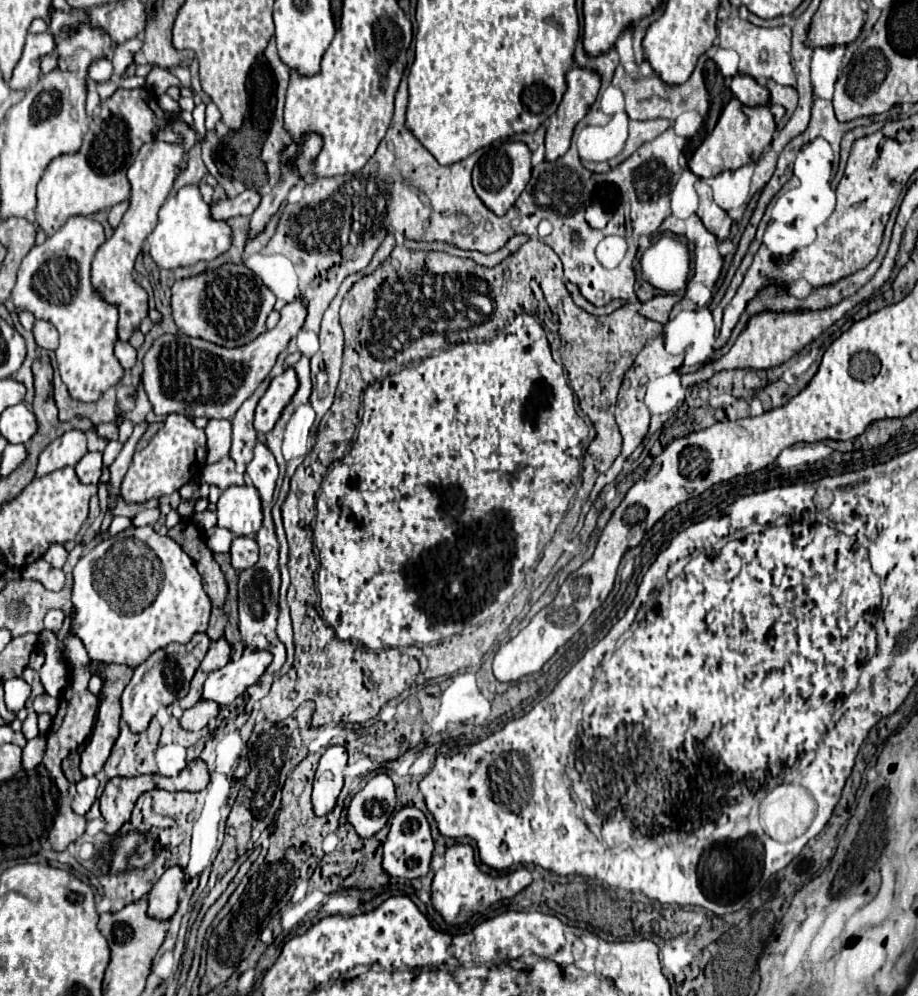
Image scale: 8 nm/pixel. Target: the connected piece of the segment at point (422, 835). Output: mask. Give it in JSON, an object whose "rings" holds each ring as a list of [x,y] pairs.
{"rings":[[[411,806],[401,808],[391,820],[391,828],[383,844],[385,872],[393,878],[421,878],[429,872],[431,854],[433,854],[433,838],[431,838],[431,830],[429,830],[429,822],[425,814]]]}

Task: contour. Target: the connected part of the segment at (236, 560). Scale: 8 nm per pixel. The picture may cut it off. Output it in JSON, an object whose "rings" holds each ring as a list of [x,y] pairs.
{"rings":[[[235,538],[233,544],[231,544],[231,564],[237,572],[243,572],[251,566],[255,566],[257,562],[257,554],[259,554],[259,548],[257,548],[257,542],[253,538]]]}

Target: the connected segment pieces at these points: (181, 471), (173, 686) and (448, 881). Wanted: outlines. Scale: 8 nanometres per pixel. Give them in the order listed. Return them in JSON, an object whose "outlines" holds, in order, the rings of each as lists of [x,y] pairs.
{"outlines":[[[[169,414],[149,444],[141,452],[133,454],[131,466],[121,482],[121,496],[127,502],[159,500],[161,496],[179,490],[185,482],[197,480],[197,474],[205,468],[205,456],[205,432],[201,428],[195,428],[187,416]]],[[[197,634],[197,638],[193,638],[193,642],[189,642],[185,646],[169,644],[165,648],[153,652],[141,666],[135,668],[131,682],[123,690],[121,720],[125,720],[133,732],[145,732],[151,718],[157,714],[157,710],[161,706],[171,706],[173,702],[185,698],[189,692],[189,682],[191,682],[195,670],[199,668],[199,662],[203,660],[205,652],[209,650],[209,644],[211,644],[211,640],[207,638],[207,634]]],[[[455,844],[445,852],[445,866],[435,872],[431,900],[435,910],[445,918],[447,924],[463,924],[471,914],[477,914],[501,898],[513,898],[525,886],[531,884],[531,872],[517,868],[503,876],[491,876],[481,872],[473,860],[473,848],[469,844]]]]}

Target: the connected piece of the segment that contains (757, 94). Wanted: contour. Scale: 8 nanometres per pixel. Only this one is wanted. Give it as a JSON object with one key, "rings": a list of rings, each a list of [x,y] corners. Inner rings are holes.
{"rings":[[[733,76],[731,90],[737,100],[741,100],[745,106],[765,106],[769,104],[769,90],[759,86],[751,76]]]}

